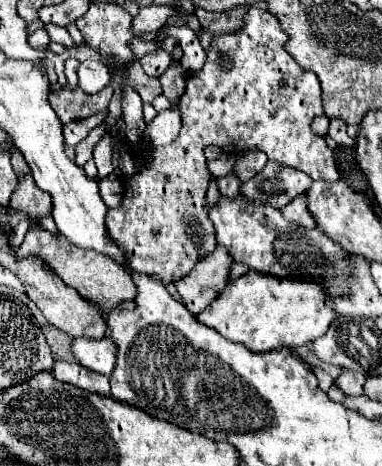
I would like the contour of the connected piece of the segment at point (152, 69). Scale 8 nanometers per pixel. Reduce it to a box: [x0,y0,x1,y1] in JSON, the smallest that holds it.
[140,51,172,77]

